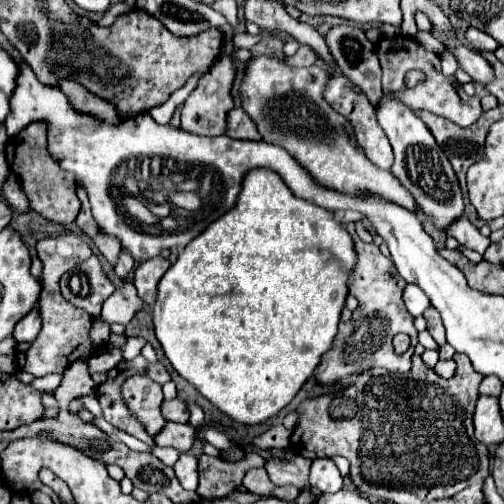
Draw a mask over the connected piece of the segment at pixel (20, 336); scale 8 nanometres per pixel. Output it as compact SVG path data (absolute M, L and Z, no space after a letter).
M35 307L27 317L23 317L23 319L15 325L13 339L15 339L17 343L31 343L31 341L37 337L39 329L41 329L41 319L39 319L39 311L37 311L37 307Z

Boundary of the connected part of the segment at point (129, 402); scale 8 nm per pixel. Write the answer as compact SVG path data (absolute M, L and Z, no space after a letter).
M133 375L121 385L121 395L127 409L145 425L147 433L153 437L165 425L165 419L159 411L163 401L161 385L143 375Z

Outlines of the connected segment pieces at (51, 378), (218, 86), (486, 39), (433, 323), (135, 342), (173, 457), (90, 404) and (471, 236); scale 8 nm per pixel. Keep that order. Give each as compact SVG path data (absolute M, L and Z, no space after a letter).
M51 373L51 375L45 375L45 377L35 379L35 381L33 381L33 387L39 389L39 391L43 391L43 389L57 389L59 383L61 383L61 379L63 379L63 375Z
M221 55L221 61L217 61L217 65L213 65L211 71L199 79L197 87L187 97L187 101L181 109L181 129L195 133L195 135L209 135L209 137L223 135L227 111L233 109L233 99L231 99L233 77L235 77L233 59L227 55Z
M469 27L469 29L465 31L465 39L467 39L467 43L469 43L475 51L479 51L479 53L483 53L483 51L495 51L495 49L499 47L493 37L489 37L487 33L477 31L477 29L473 29L473 27Z
M433 305L423 313L423 317L427 319L427 331L433 335L433 339L437 341L439 347L443 347L447 341L445 341L445 329L441 325L441 317L437 313L437 309L433 309Z
M129 337L127 343L125 343L125 347L123 347L123 357L125 357L127 361L133 359L133 357L137 357L137 355L141 353L141 349L143 349L145 343L147 343L147 341L145 341L143 337Z
M153 447L153 455L157 457L157 459L161 459L165 465L169 465L169 467L173 467L175 465L175 461L179 459L179 453L175 451L175 449L171 449L171 447Z
M86 395L80 397L81 402L84 407L95 417L101 418L103 417L103 412L99 401L95 395Z
M461 215L457 221L453 221L449 225L449 229L445 229L445 231L449 237L455 237L461 247L467 247L473 251L485 251L489 247L489 239L483 237L479 233L479 229L473 227L473 223L465 215Z

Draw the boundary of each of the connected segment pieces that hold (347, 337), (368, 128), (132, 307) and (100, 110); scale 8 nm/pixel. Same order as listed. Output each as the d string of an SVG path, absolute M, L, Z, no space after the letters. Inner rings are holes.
M355 223L347 225L351 237L355 237L357 251L357 267L349 277L349 293L357 297L359 307L353 311L353 319L349 323L339 323L339 333L327 353L323 353L321 363L315 369L315 377L319 385L331 385L341 381L347 375L359 375L363 371L383 367L391 373L407 373L411 369L411 355L417 345L417 329L413 325L413 317L405 309L401 293L405 289L405 281L399 283L399 273L393 267L393 261L387 259L377 245L363 243L355 233ZM397 333L407 333L411 337L411 347L407 353L397 355L393 351L391 339Z
M335 75L327 83L325 99L333 105L333 109L343 113L351 121L351 125L355 129L355 135L357 135L357 141L365 149L367 159L371 163L375 163L379 169L391 169L391 165L393 165L393 149L389 145L389 139L383 133L383 129L379 127L377 117L375 117L375 107L369 103L365 93L361 93L361 89L357 89L357 85L353 85L345 75Z
M123 283L123 289L117 289L105 303L101 311L101 319L109 325L121 323L127 325L135 311L143 309L143 301L137 297L137 291L131 283Z
M65 77L59 81L59 89L71 99L73 107L81 113L91 113L95 117L99 117L105 123L117 123L117 111L113 109L113 105L109 105L109 101L89 93L89 89L85 89L81 83Z

